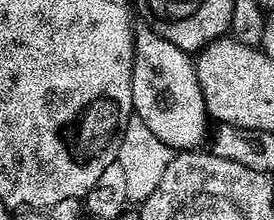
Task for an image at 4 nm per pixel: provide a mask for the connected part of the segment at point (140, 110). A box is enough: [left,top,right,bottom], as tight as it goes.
[132,26,210,150]

